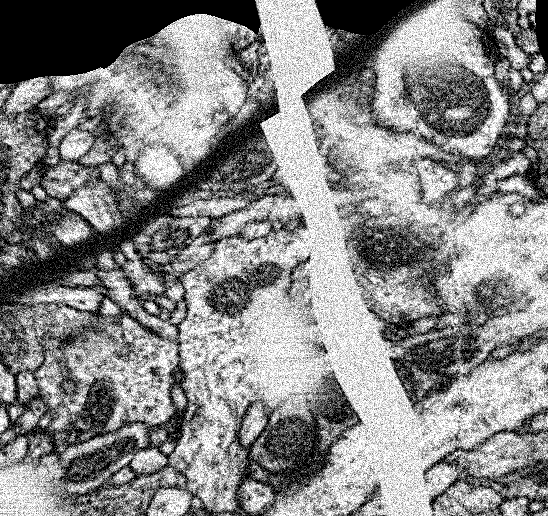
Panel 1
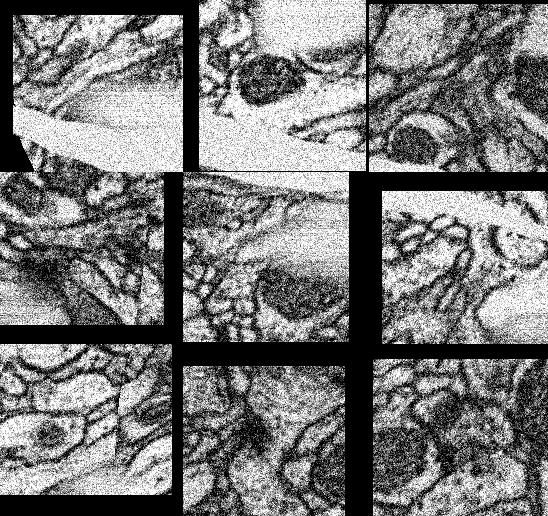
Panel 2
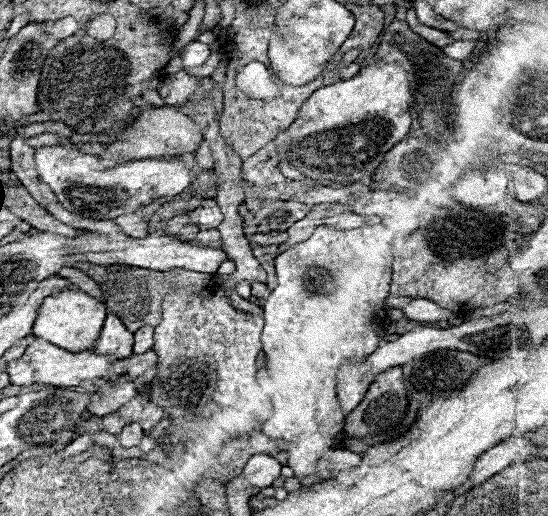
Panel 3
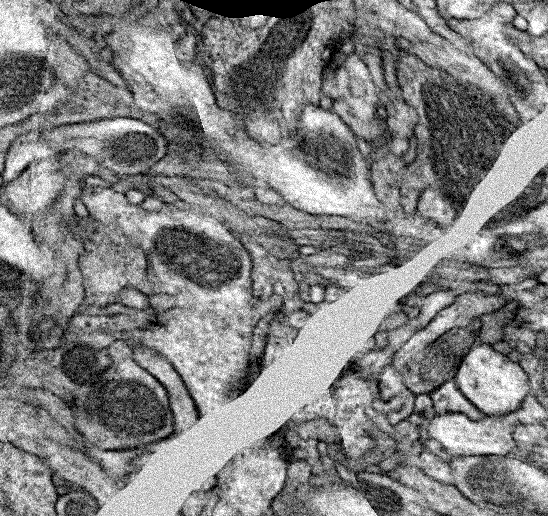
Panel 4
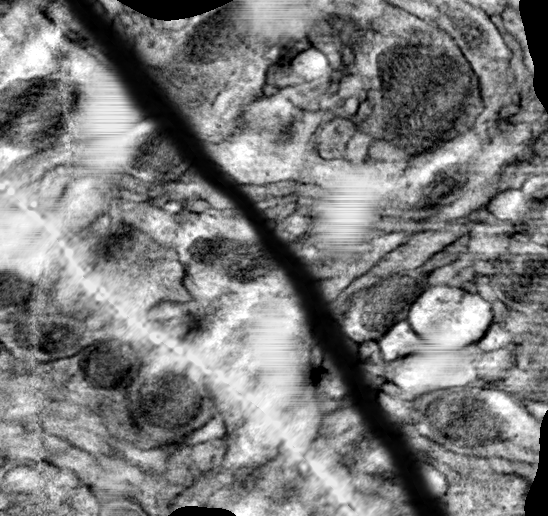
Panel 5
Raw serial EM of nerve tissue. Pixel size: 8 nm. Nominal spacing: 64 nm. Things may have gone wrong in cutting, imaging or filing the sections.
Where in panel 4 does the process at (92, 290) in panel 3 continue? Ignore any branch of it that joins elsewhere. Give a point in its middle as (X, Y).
(491, 331)

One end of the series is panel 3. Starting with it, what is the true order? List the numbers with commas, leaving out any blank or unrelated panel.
3, 1, 5, 4, 2

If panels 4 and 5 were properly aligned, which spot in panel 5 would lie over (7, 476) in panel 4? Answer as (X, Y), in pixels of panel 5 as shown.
(45, 494)

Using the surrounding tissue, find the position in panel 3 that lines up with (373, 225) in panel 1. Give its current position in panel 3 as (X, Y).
(445, 215)

